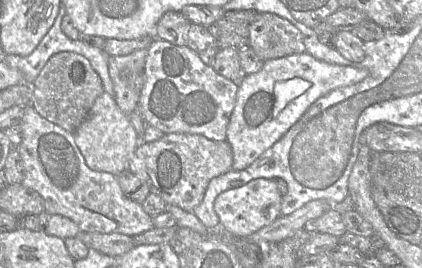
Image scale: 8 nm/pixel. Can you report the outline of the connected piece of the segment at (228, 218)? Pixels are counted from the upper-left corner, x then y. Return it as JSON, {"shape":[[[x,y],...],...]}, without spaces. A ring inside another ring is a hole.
{"shape":[[[266,178],[254,179],[241,187],[224,191],[217,196],[214,203],[214,210],[220,220],[218,230],[231,237],[248,238],[281,216],[282,199],[275,180]]]}

